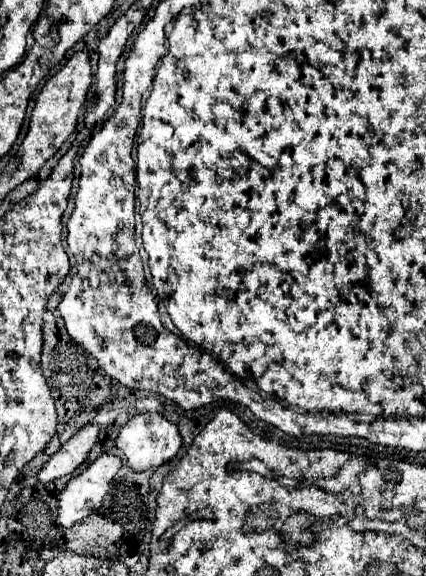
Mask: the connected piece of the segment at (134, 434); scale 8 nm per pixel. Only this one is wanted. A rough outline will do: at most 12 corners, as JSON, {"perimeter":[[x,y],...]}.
{"perimeter":[[138,414],[116,446],[132,470],[162,466],[182,446],[176,424]]}

